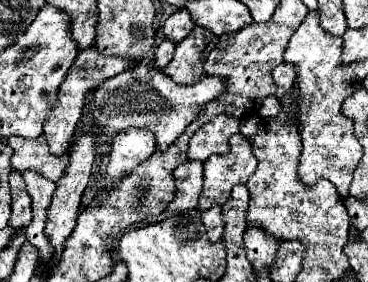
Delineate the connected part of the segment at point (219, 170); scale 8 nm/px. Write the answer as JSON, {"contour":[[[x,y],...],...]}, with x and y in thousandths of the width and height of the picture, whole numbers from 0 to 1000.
{"contour":[[[639,475],[622,511],[628,532],[617,546],[579,546],[557,574],[557,660],[535,723],[541,752],[568,745],[579,723],[611,723],[628,667],[649,645],[671,645],[698,596],[677,496]]]}

